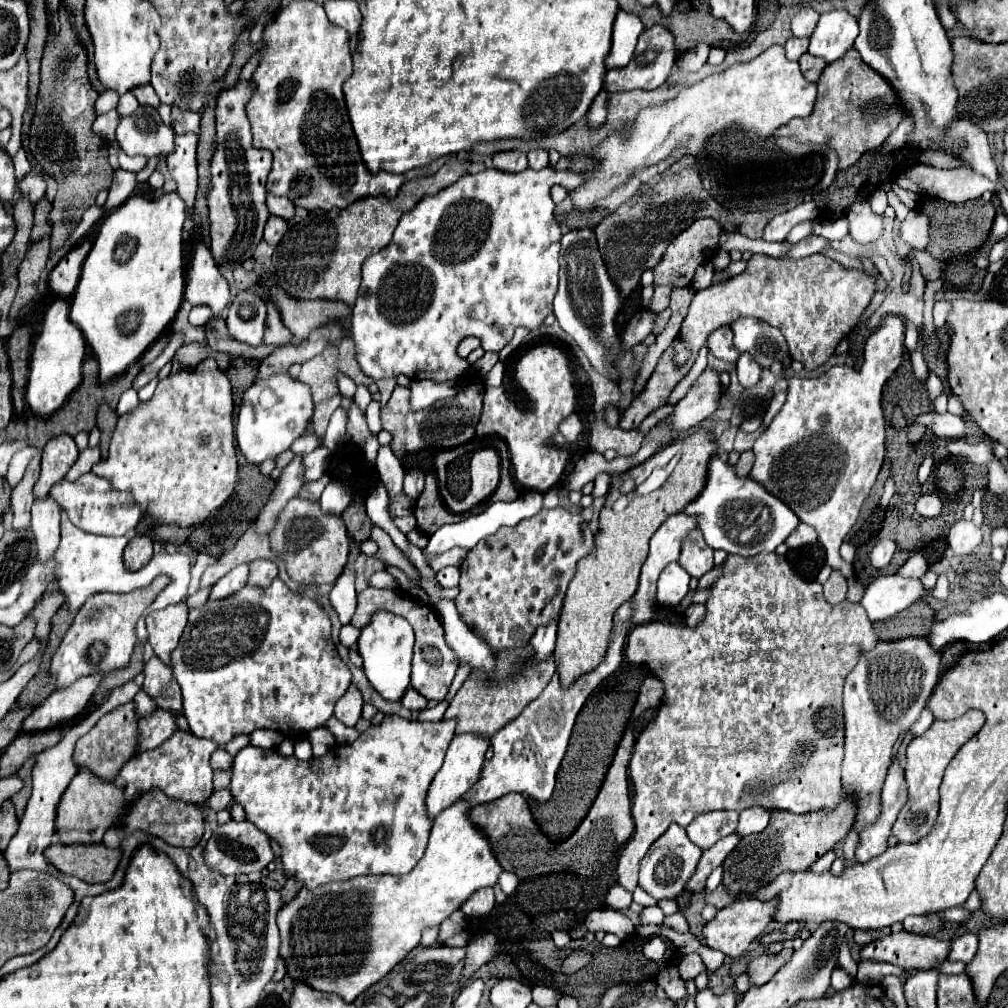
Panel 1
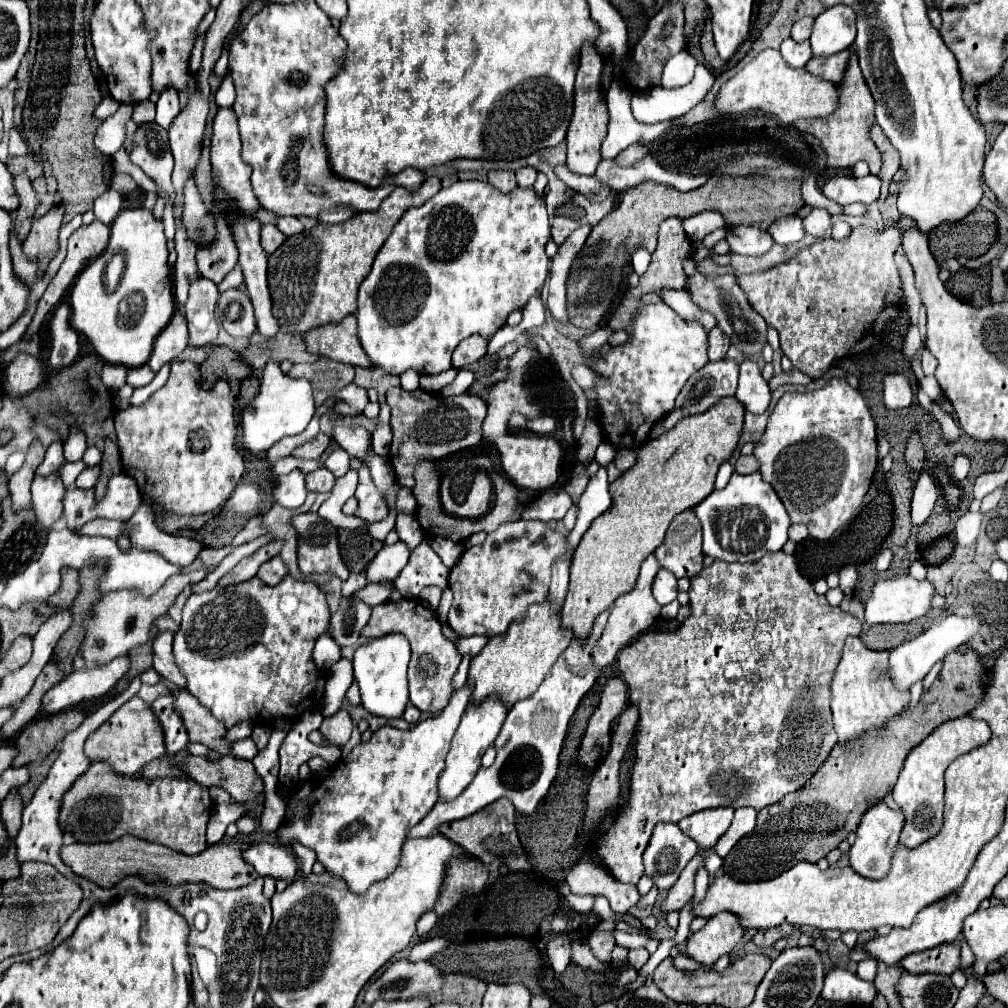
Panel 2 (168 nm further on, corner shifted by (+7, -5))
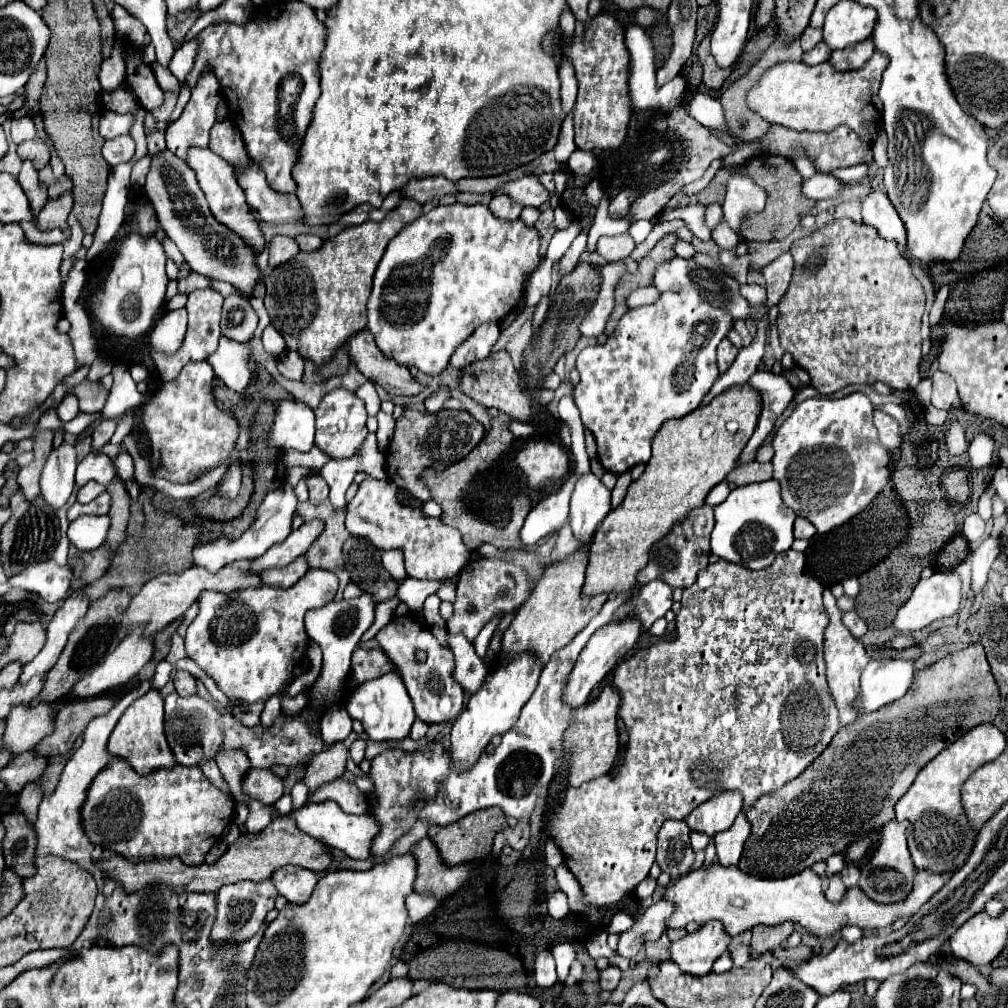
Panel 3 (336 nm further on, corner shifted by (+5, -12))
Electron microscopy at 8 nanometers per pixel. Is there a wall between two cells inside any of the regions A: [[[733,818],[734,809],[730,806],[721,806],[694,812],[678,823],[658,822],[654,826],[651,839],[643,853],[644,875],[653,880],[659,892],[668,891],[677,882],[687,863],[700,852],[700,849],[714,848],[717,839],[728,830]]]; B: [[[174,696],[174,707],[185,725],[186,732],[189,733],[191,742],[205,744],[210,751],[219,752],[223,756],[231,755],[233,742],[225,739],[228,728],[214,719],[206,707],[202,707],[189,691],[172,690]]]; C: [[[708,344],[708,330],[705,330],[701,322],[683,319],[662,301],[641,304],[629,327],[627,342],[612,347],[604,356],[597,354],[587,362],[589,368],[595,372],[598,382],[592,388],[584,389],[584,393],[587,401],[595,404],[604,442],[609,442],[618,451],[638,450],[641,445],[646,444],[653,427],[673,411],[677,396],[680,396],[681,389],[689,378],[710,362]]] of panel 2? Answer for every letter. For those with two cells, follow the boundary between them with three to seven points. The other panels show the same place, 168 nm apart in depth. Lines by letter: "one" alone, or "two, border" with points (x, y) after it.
A: two, border (678, 823), (677, 825), (700, 848)
B: one
C: one

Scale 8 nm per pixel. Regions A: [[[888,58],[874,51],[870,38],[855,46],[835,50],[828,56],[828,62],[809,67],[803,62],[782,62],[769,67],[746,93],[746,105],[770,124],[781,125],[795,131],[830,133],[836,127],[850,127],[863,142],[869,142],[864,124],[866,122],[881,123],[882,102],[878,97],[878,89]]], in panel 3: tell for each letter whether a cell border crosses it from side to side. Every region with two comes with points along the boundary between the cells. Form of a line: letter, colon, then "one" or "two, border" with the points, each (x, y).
A: two, border (874, 51), (864, 66), (857, 70), (838, 71), (827, 62)

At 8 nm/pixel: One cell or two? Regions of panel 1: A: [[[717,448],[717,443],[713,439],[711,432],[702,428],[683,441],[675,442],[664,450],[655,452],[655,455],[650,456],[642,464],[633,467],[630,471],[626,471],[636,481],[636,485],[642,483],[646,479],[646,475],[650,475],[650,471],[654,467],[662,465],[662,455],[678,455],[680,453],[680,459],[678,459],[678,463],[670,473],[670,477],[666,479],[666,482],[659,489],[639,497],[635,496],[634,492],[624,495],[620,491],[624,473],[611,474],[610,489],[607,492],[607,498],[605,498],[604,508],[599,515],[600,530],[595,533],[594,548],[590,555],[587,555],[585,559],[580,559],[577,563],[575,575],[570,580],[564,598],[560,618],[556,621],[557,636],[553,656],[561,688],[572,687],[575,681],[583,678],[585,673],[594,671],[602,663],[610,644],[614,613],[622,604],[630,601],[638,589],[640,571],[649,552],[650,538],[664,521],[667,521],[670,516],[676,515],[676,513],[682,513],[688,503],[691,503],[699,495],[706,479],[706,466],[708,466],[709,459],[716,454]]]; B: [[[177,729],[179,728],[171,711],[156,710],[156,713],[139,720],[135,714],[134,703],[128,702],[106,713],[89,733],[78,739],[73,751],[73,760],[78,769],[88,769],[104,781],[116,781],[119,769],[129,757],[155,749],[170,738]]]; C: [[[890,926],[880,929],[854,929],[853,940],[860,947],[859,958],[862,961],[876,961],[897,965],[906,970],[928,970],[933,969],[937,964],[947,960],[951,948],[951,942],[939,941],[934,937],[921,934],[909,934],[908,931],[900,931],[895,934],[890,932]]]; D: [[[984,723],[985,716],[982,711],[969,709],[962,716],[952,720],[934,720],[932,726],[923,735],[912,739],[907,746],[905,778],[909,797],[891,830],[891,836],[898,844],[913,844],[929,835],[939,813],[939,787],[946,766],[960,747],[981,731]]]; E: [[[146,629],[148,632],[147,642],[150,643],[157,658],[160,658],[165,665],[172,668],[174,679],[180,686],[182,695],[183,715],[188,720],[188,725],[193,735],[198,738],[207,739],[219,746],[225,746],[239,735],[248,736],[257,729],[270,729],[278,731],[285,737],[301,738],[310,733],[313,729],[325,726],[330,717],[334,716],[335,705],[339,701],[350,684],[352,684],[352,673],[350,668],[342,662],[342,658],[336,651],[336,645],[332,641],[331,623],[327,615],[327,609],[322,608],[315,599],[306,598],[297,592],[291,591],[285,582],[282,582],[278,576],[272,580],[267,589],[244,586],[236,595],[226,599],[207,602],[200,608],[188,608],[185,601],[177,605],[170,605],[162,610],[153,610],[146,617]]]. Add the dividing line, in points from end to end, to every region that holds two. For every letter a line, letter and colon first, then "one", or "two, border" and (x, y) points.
A: one
B: two, border (138, 719), (134, 744), (135, 753)
C: two, border (891, 933), (876, 938), (860, 948)
D: one
E: two, border (189, 609), (185, 626), (177, 644), (171, 651), (169, 666)

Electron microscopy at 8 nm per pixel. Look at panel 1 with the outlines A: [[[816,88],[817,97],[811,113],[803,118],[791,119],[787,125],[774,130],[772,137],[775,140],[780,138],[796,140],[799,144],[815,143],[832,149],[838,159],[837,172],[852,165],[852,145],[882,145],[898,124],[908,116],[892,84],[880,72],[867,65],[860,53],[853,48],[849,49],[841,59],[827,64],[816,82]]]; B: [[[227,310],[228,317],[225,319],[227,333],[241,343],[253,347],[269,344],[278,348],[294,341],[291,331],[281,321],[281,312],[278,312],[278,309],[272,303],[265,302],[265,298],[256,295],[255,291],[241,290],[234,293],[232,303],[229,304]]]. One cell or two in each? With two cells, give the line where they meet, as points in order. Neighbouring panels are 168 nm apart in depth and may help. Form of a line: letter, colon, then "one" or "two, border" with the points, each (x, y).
A: one
B: two, border (267, 303), (265, 329), (262, 336), (263, 343)

